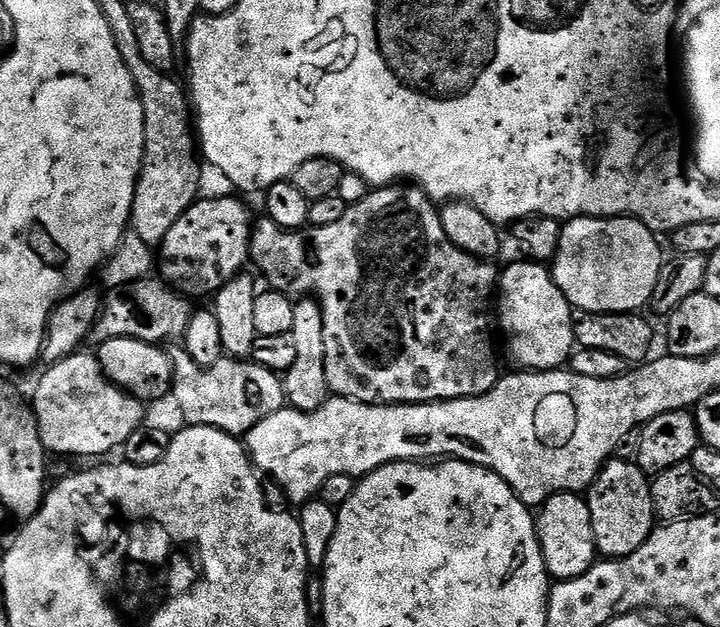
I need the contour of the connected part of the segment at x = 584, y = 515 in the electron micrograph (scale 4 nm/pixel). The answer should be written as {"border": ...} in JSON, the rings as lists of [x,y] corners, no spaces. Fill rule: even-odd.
{"border":[[[559,492],[539,505],[536,516],[536,537],[542,550],[544,565],[553,581],[569,580],[586,574],[598,559],[594,542],[594,526],[590,522],[590,506],[583,495]]]}

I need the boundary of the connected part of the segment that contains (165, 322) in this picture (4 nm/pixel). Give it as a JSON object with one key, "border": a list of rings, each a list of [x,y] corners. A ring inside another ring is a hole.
{"border":[[[145,278],[109,291],[103,299],[100,317],[92,328],[93,345],[105,344],[110,338],[138,338],[147,344],[163,345],[164,340],[179,341],[187,334],[194,313],[193,301],[176,291],[163,279]]]}

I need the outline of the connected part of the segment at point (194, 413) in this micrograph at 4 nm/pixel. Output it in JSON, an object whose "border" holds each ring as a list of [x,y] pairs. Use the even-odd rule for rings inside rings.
{"border":[[[184,346],[171,349],[172,358],[172,391],[171,399],[176,399],[180,412],[184,415],[183,423],[193,428],[217,428],[229,432],[231,436],[243,437],[251,432],[258,422],[270,418],[279,408],[285,407],[284,381],[277,373],[248,360],[223,358],[216,364],[204,367],[199,365],[187,352]]]}

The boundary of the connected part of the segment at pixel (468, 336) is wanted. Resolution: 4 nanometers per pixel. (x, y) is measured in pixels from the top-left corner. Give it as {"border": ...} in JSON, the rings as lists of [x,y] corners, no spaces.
{"border":[[[397,182],[369,192],[372,193],[362,197],[357,204],[353,203],[346,214],[342,214],[338,222],[330,222],[330,226],[308,226],[303,230],[293,230],[278,226],[267,218],[257,219],[252,230],[251,263],[256,263],[260,267],[259,275],[264,275],[268,280],[312,280],[312,288],[316,291],[313,292],[315,299],[319,300],[324,315],[329,393],[363,404],[437,404],[439,400],[465,400],[486,394],[502,375],[502,369],[496,365],[496,340],[492,337],[494,301],[498,296],[497,265],[491,260],[479,260],[476,256],[466,254],[466,250],[458,250],[458,246],[446,238],[446,230],[442,230],[440,221],[440,208],[422,189]]]}

